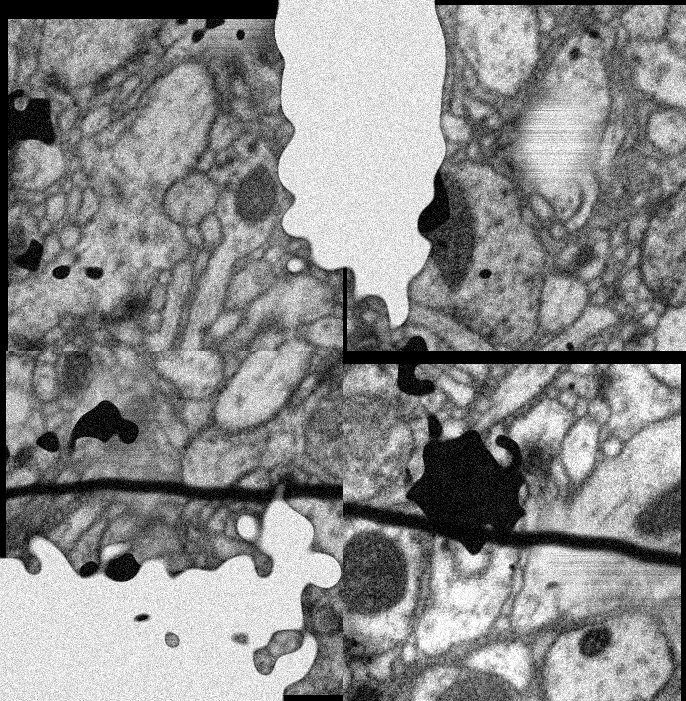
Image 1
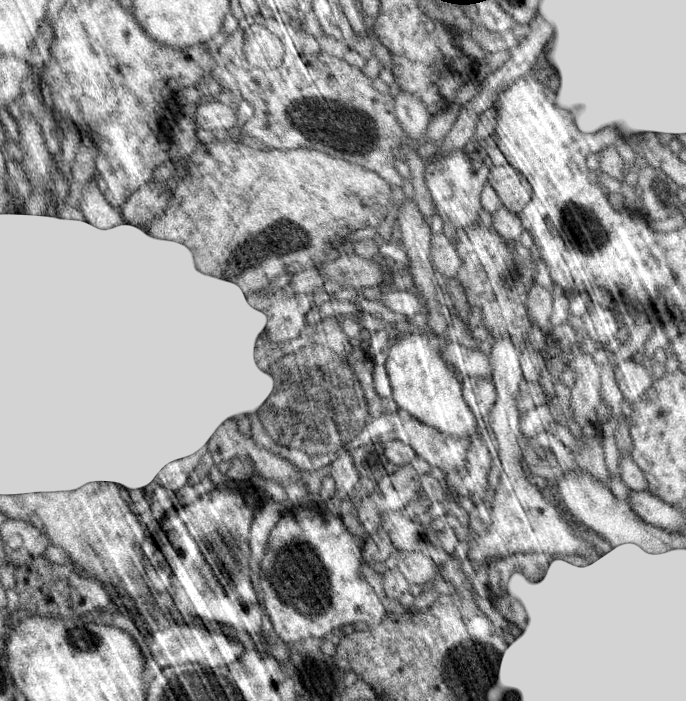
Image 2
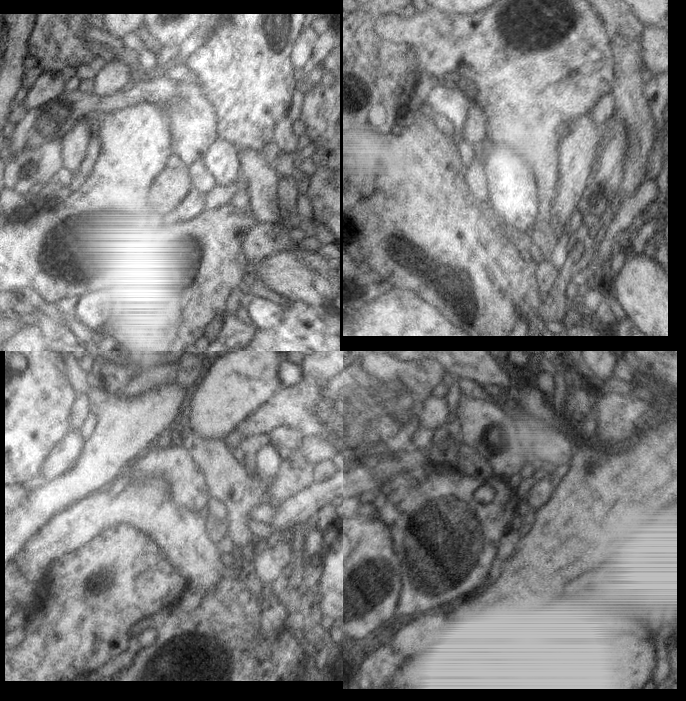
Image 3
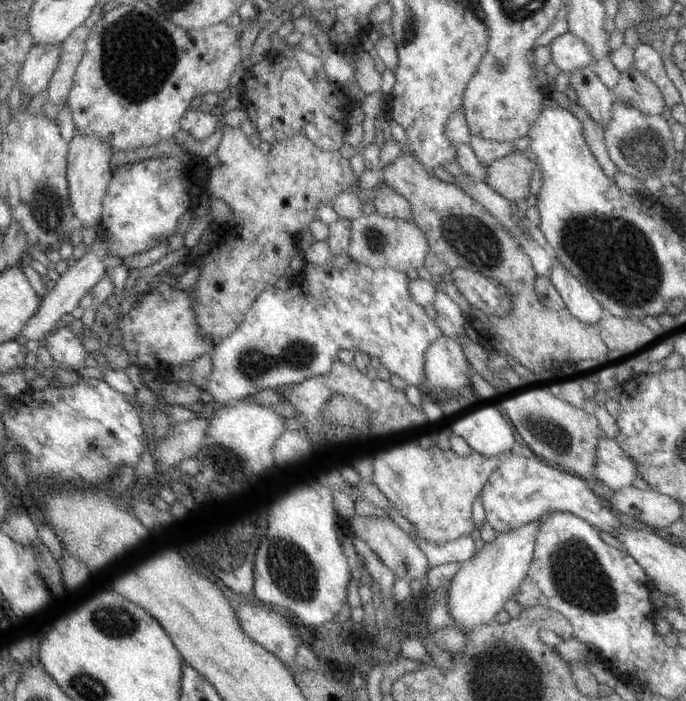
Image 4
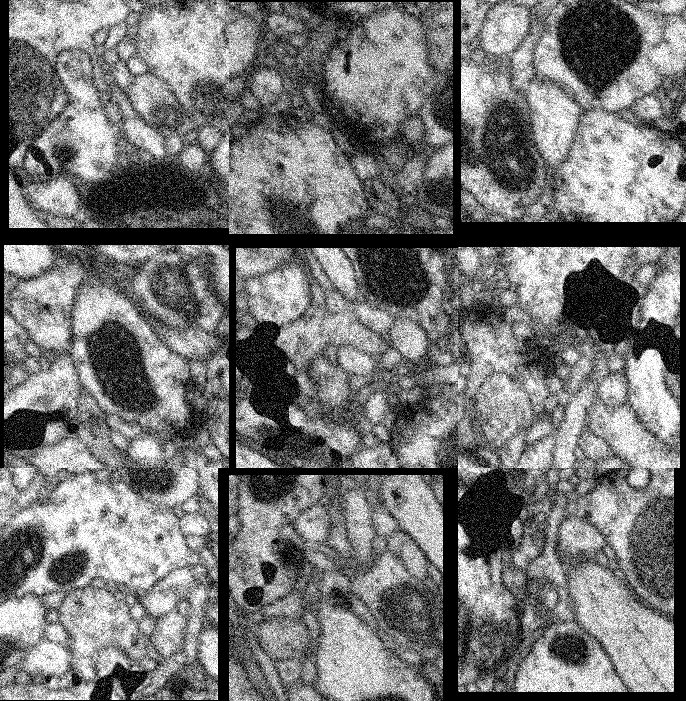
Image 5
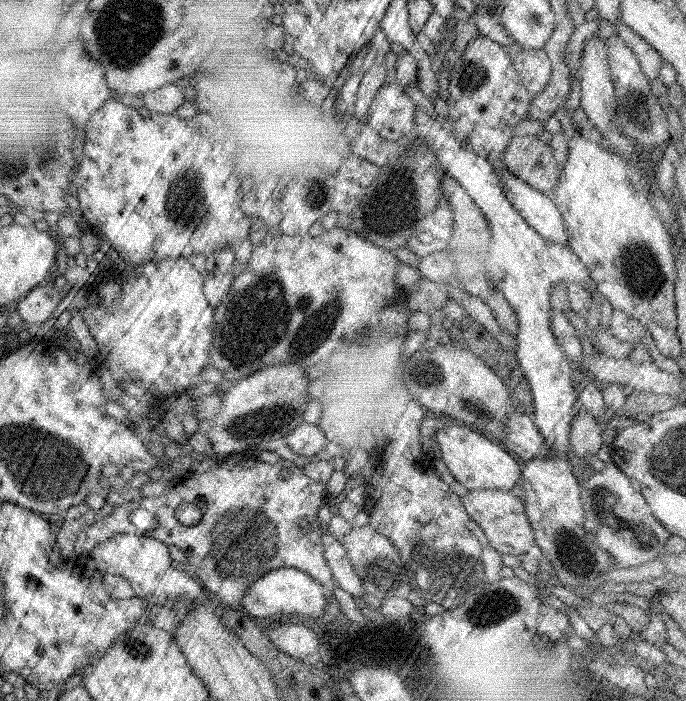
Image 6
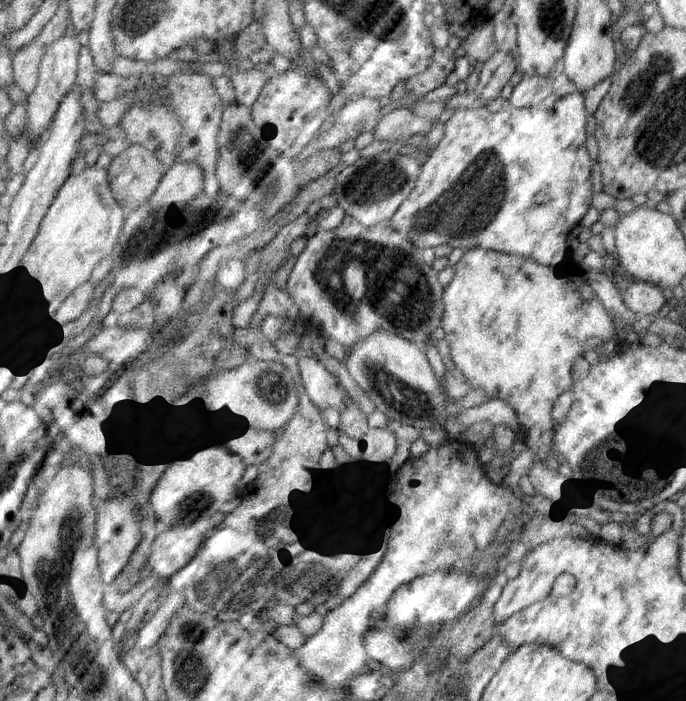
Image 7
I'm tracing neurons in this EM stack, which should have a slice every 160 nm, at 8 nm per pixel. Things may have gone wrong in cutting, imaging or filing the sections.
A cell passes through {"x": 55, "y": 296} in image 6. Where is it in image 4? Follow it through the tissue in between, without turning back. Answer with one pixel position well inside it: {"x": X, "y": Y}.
{"x": 65, "y": 346}

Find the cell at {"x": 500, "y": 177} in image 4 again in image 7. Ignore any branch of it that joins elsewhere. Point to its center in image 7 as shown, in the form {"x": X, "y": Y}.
{"x": 135, "y": 174}

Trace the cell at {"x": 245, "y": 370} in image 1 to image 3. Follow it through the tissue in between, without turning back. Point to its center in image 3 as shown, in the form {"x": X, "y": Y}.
{"x": 234, "y": 385}

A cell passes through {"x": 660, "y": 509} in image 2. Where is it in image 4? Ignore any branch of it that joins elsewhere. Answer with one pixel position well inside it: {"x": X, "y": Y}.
{"x": 615, "y": 470}

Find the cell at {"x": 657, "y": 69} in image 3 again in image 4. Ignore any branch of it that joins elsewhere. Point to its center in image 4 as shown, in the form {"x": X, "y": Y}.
{"x": 41, "y": 63}

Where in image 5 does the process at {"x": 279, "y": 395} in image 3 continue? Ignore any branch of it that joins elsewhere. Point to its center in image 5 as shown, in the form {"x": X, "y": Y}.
{"x": 93, "y": 616}

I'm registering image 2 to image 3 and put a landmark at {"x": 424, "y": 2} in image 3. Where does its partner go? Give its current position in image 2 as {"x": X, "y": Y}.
{"x": 216, "y": 22}

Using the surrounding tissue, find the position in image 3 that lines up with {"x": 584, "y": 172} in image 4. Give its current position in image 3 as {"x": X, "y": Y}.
{"x": 102, "y": 178}

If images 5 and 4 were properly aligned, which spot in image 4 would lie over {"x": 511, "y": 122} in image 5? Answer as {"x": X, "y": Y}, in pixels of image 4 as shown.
{"x": 53, "y": 143}

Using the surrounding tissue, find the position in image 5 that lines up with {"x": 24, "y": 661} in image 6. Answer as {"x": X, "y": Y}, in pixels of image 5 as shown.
{"x": 474, "y": 667}

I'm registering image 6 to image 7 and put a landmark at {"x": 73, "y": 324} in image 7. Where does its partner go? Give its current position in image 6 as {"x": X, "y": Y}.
{"x": 611, "y": 334}

